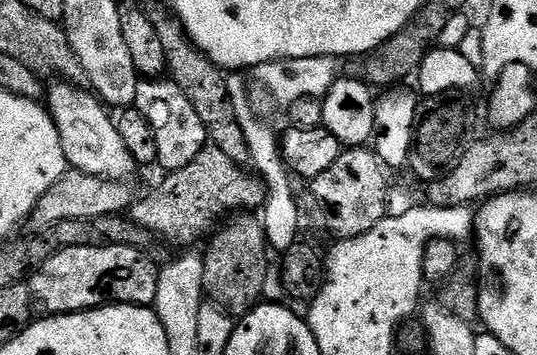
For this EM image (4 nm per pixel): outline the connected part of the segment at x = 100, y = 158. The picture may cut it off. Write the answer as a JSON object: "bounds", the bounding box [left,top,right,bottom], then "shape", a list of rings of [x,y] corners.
{"bounds":[47,82,135,180],"shape":[[[57,82],[57,85],[53,89],[50,87],[47,92],[47,101],[49,100],[47,111],[59,130],[66,165],[79,172],[106,176],[109,180],[129,178],[129,175],[133,172],[135,157],[127,150],[127,146],[123,146],[123,138],[119,138],[119,130],[110,109],[92,91],[86,90],[84,87],[82,87],[83,89],[77,87],[81,86],[73,82]]]}

